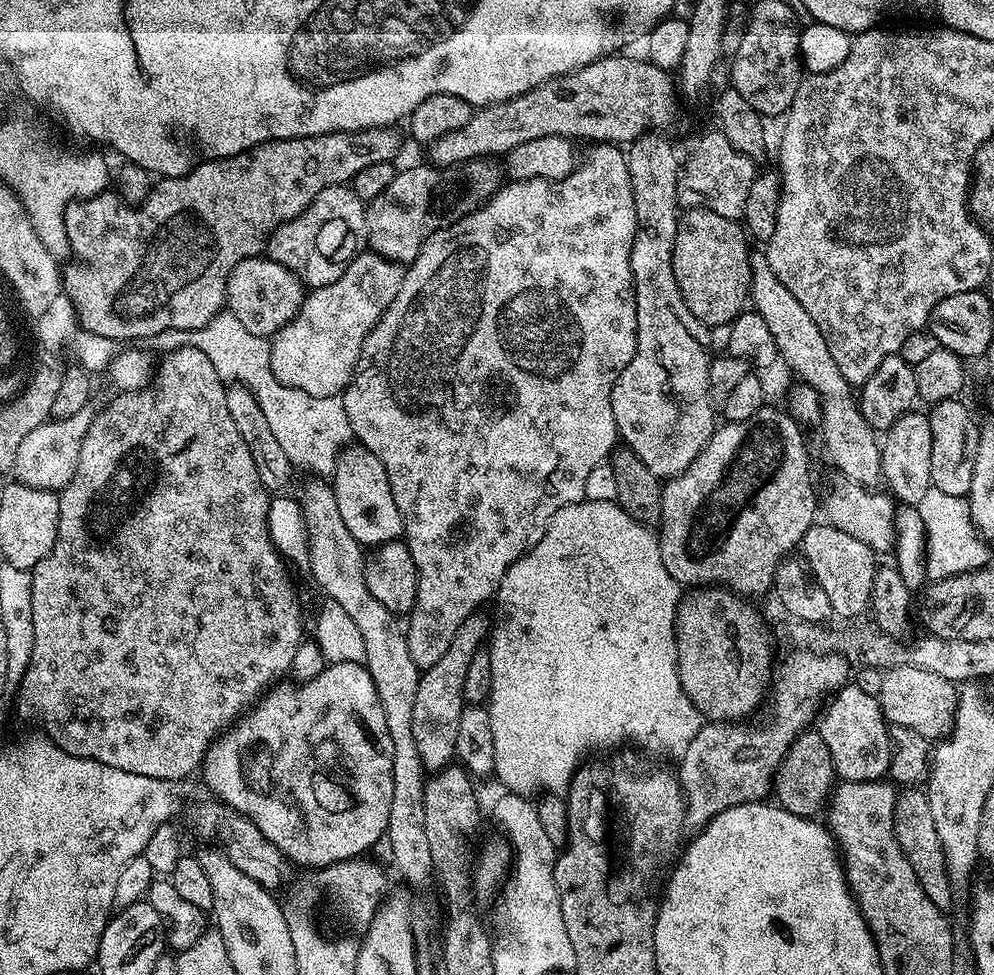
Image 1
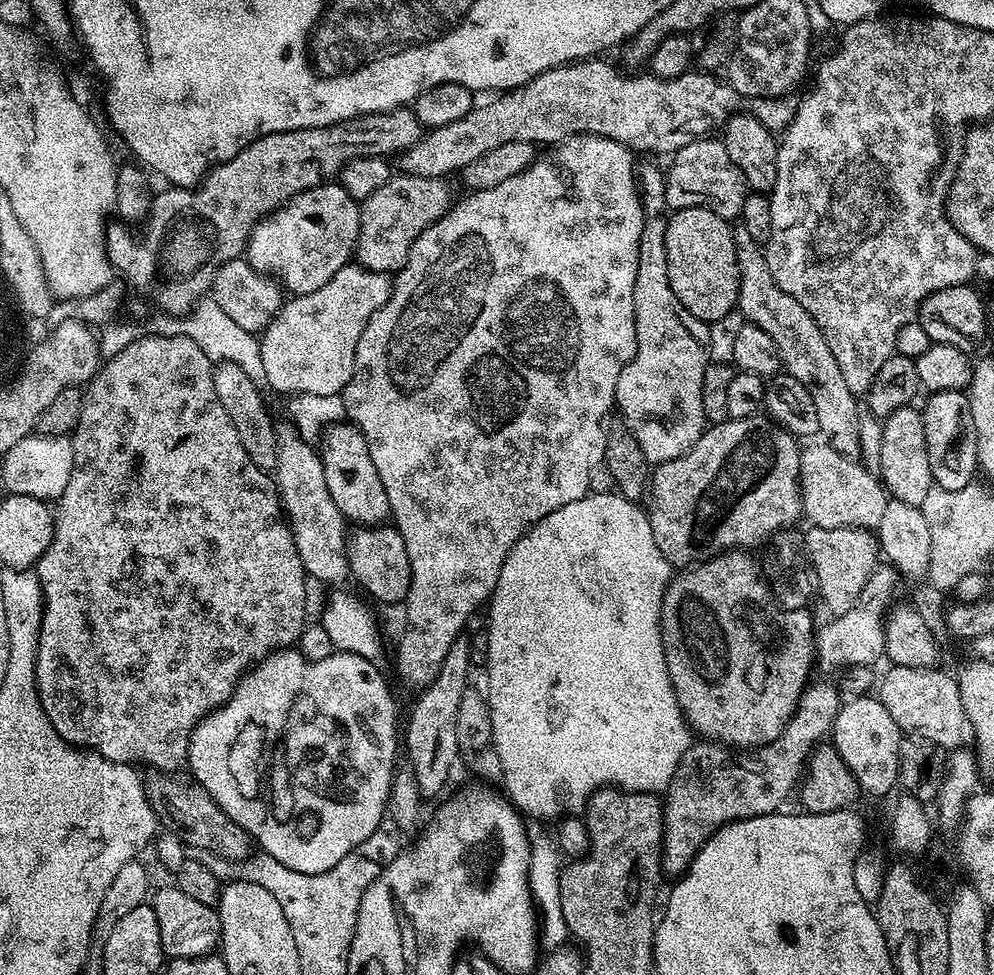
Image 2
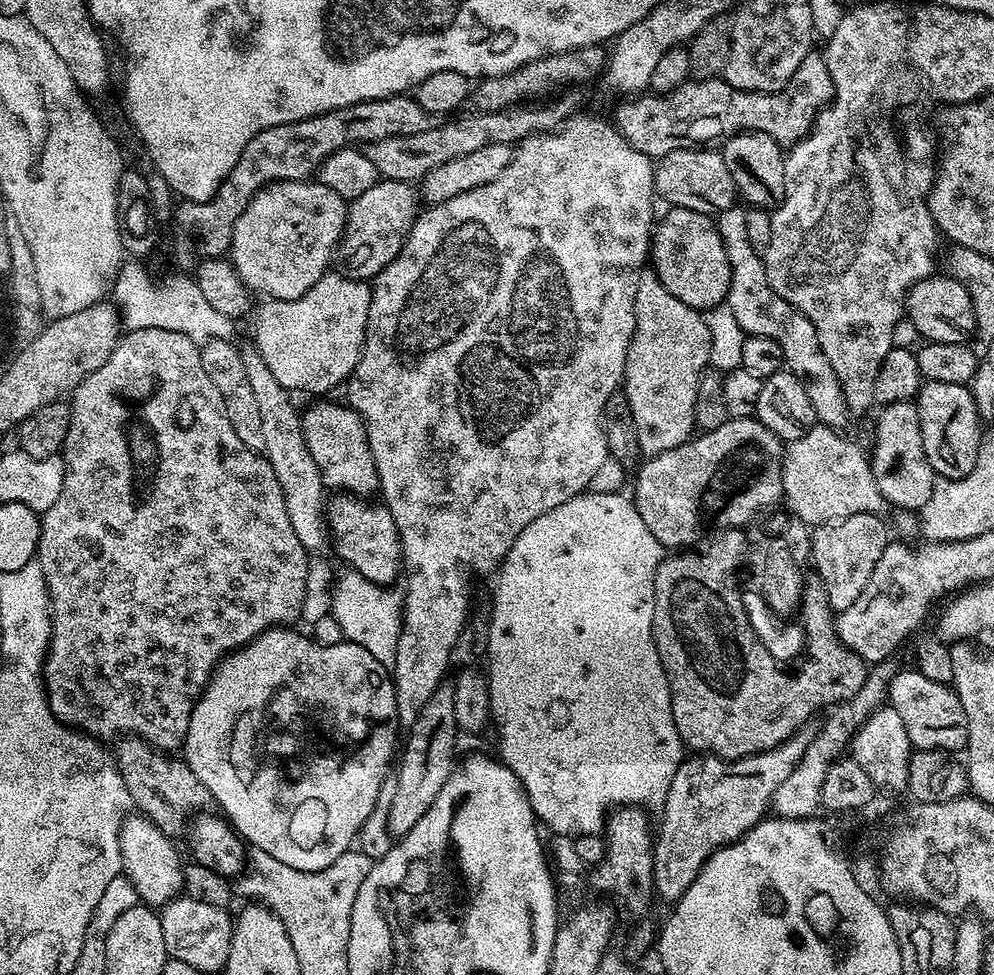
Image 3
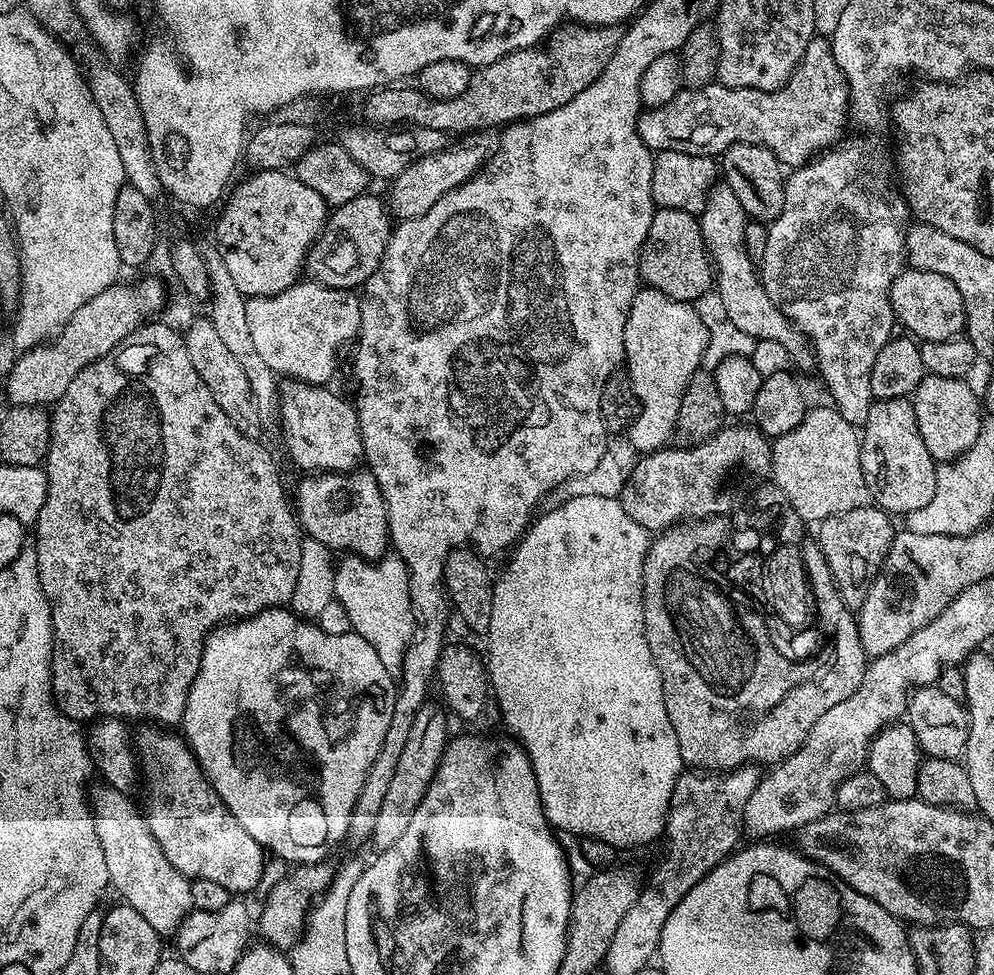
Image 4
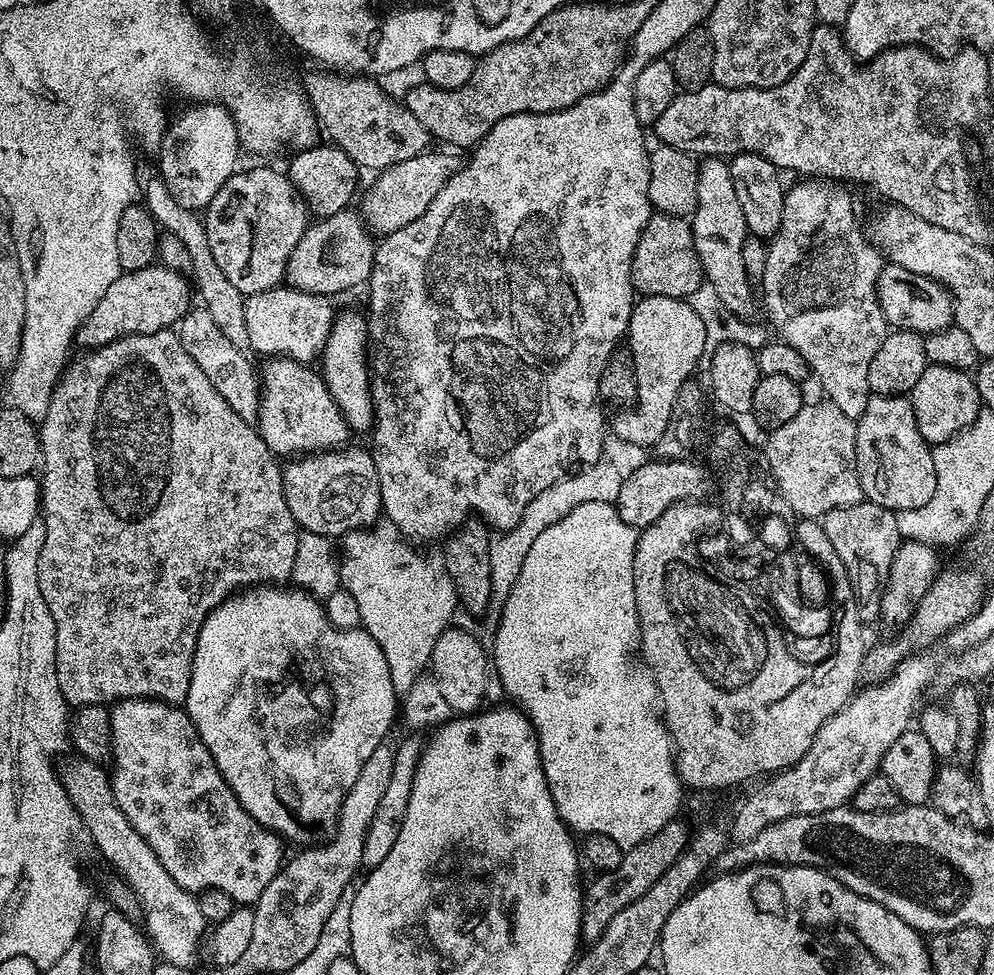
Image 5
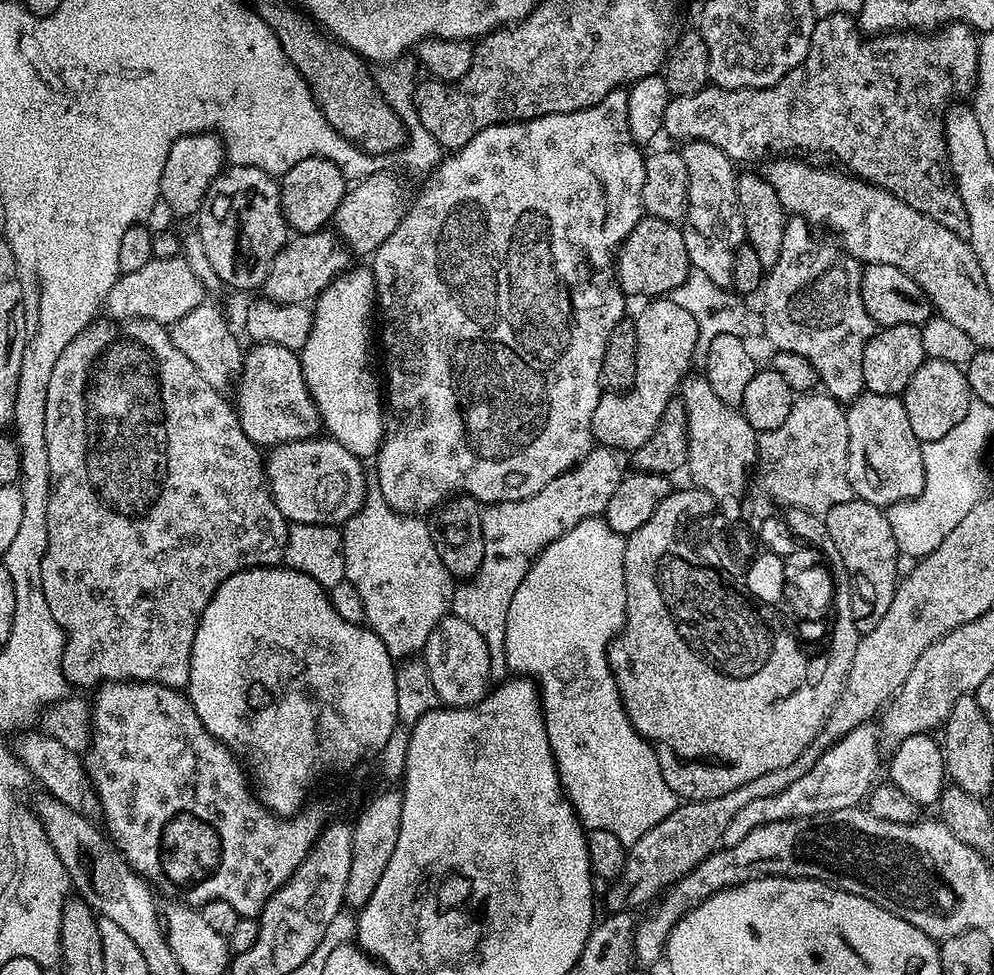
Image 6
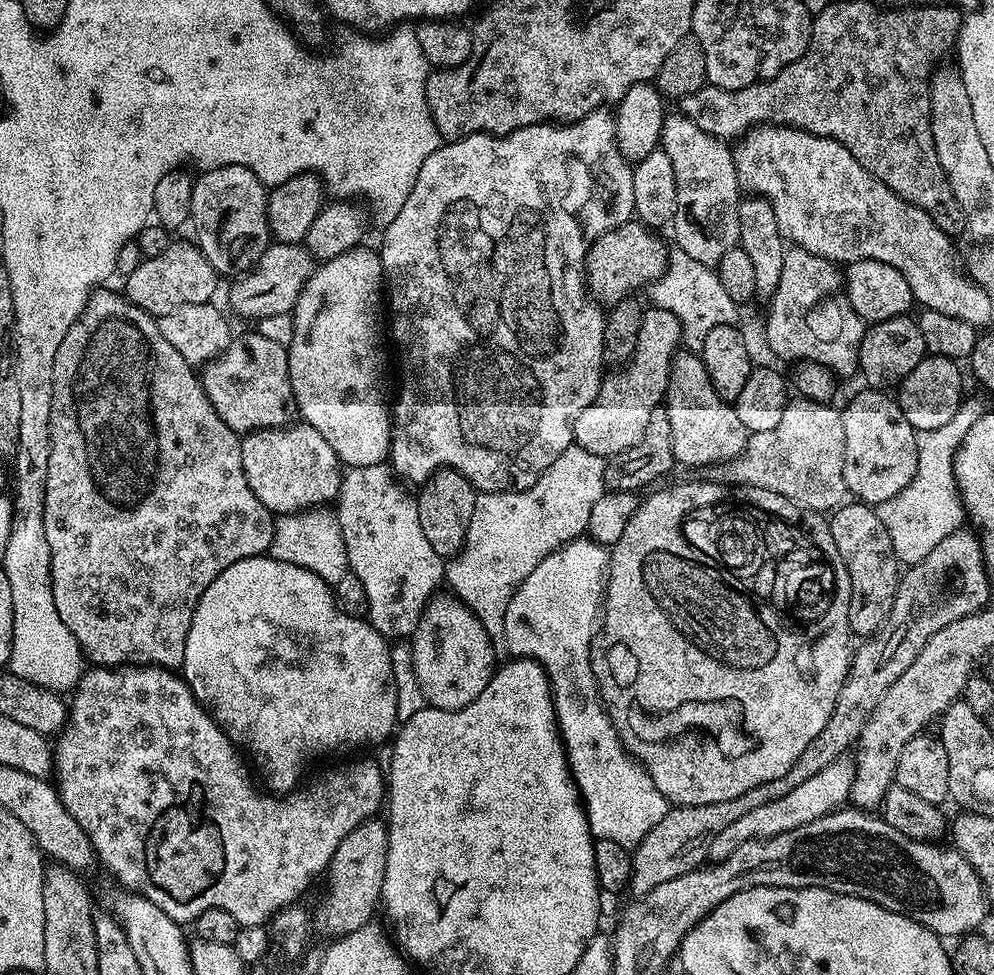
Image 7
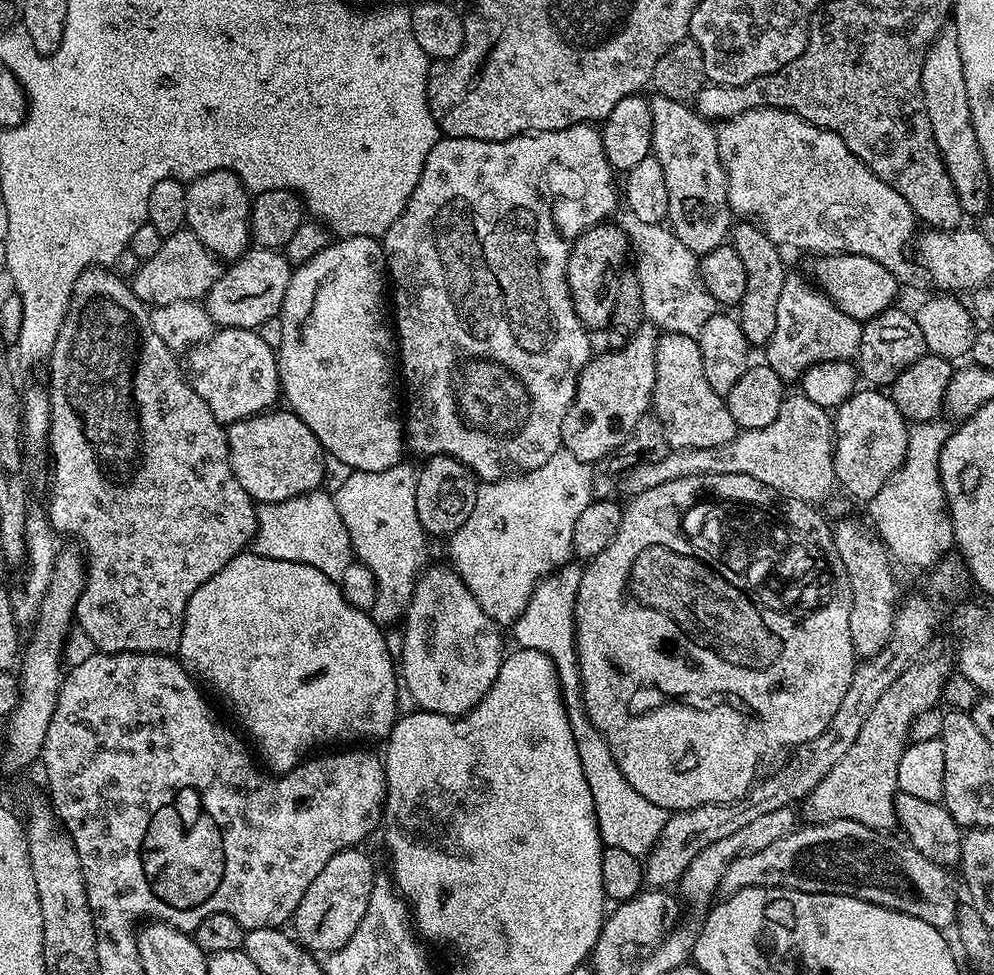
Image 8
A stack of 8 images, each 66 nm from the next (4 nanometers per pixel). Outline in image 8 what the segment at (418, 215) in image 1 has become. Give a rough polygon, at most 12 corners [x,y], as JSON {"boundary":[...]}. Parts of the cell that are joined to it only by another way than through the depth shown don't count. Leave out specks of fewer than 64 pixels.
{"boundary":[[249,247],[202,303],[213,325],[258,330],[279,317],[294,271]]}

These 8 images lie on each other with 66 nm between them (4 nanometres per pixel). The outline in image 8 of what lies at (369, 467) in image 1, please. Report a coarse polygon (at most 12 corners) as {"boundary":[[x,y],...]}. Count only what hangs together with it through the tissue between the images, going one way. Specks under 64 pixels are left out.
{"boundary":[[250,328],[189,348],[186,379],[225,426],[281,399],[277,349]]}

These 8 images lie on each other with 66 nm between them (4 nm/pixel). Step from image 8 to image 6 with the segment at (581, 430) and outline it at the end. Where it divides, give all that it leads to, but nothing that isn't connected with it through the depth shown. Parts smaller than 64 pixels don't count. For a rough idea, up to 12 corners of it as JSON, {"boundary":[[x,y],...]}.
{"boundary":[[671,298],[635,317],[638,374],[605,391],[593,437],[642,446],[689,375],[698,322]]}

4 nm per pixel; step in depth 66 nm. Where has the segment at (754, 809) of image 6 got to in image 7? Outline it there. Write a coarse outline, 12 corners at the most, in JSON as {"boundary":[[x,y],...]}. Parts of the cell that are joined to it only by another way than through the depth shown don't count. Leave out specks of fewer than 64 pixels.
{"boundary":[[830,762],[802,786],[742,814],[708,848],[724,860],[742,842],[777,836],[851,797],[856,766]]}

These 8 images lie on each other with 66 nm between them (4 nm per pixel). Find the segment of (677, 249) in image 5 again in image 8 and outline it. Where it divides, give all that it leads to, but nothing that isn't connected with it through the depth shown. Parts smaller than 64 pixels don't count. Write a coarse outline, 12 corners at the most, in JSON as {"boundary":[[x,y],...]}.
{"boundary":[[595,224],[572,241],[568,289],[585,328],[608,328],[627,234]]}

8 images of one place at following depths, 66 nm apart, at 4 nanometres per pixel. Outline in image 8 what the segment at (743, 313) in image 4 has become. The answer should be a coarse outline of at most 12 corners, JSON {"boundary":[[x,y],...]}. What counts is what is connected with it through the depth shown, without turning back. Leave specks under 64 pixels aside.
{"boundary":[[653,95],[667,223],[698,257],[734,227],[715,127]]}

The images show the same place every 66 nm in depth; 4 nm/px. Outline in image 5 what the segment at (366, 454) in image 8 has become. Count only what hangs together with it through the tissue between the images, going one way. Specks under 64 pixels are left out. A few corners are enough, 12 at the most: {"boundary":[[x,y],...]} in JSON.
{"boundary":[[365,313],[333,319],[318,371],[353,433],[372,426]]}

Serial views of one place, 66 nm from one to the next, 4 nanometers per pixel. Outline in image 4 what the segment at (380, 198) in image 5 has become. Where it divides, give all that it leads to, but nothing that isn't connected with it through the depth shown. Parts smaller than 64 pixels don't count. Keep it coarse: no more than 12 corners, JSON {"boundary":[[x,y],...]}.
{"boundary":[[480,144],[449,146],[411,164],[386,196],[397,221],[438,198],[488,163]]}

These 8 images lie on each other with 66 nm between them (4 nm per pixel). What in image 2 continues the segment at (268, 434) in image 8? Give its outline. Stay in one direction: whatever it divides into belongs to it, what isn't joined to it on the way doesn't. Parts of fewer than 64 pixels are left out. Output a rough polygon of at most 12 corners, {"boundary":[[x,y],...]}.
{"boundary":[[394,526],[347,537],[351,579],[380,604],[407,601],[410,558]]}

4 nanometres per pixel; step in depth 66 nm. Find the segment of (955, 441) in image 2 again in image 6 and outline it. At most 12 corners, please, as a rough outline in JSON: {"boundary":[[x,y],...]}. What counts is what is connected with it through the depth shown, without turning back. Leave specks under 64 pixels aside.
{"boundary":[[927,358],[902,393],[910,430],[934,442],[966,418],[961,365]]}

